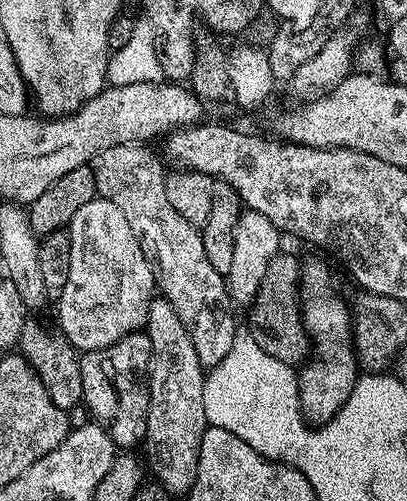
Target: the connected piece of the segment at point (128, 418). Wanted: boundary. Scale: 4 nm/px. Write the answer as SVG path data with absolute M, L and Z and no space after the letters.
M138 331L123 335L111 347L91 349L80 354L83 375L83 404L89 408L92 420L109 432L113 444L121 451L133 451L144 442L147 431L147 407L149 406L149 364L151 363L151 339L148 332Z

